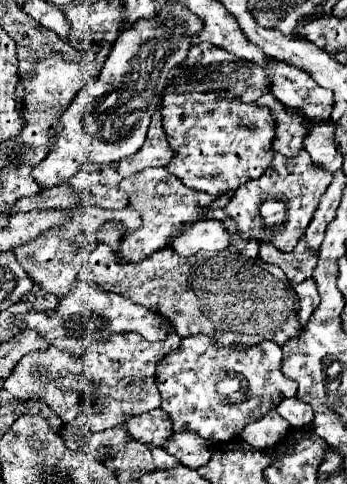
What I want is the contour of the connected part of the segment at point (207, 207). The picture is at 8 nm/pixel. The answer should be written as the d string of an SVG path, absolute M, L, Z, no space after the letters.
M163 166L147 168L139 174L121 180L119 190L129 194L129 208L139 210L143 222L135 232L129 232L119 241L120 251L129 263L141 262L153 252L165 248L171 236L177 236L179 232L183 234L187 226L193 226L195 222L207 218L211 212L211 204L217 200L217 196L205 192L193 192Z

